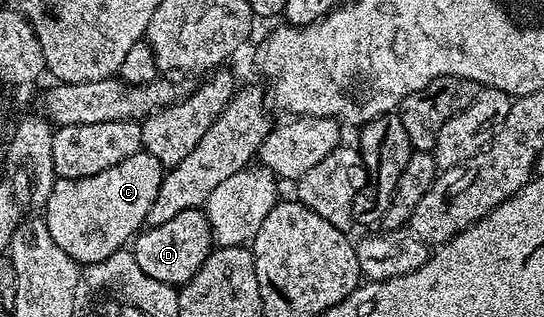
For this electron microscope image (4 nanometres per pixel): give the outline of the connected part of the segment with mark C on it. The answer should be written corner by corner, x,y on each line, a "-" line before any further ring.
142,151
123,159
123,163
115,163
115,167
107,167
107,171
99,171
99,175
79,179
58,177
43,206
51,239
81,267
115,255
115,251
126,248
145,225
147,211
151,211
151,203
155,203
155,195
159,195
162,176
159,159

